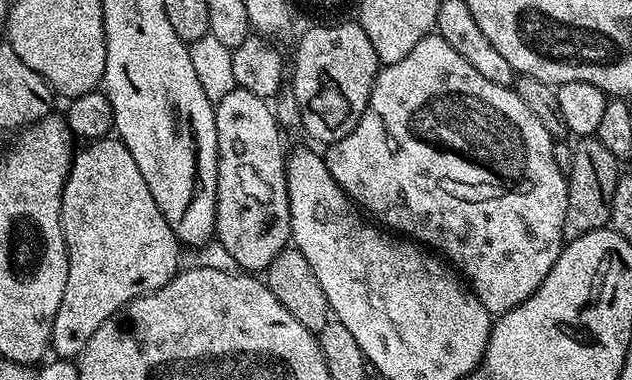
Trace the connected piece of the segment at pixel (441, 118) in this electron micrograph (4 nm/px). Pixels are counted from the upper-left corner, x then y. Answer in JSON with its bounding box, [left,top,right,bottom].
[324,35,568,315]

